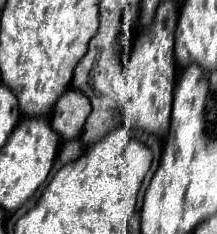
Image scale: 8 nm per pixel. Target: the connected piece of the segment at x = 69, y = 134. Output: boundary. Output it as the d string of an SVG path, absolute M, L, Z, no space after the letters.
M67 90L55 104L51 128L61 136L63 142L73 140L81 134L89 112L91 112L89 100L81 92Z

